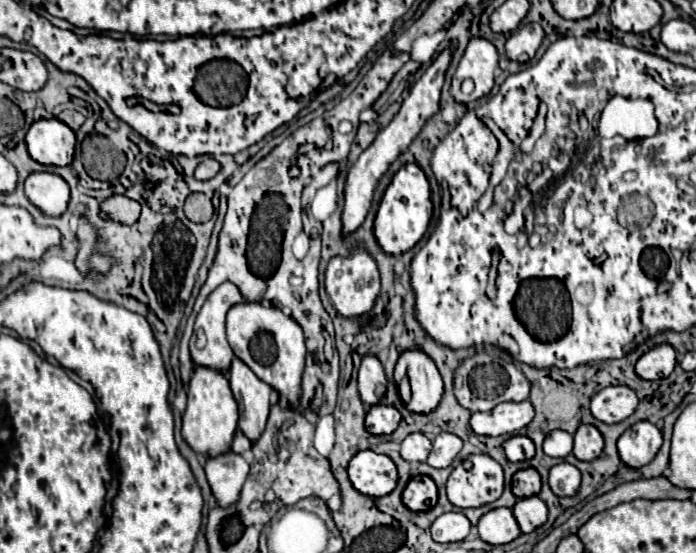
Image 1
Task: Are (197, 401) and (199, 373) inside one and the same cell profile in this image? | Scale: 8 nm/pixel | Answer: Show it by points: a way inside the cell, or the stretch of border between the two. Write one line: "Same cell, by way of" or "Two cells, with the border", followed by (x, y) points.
Same cell, by way of (199, 388)

